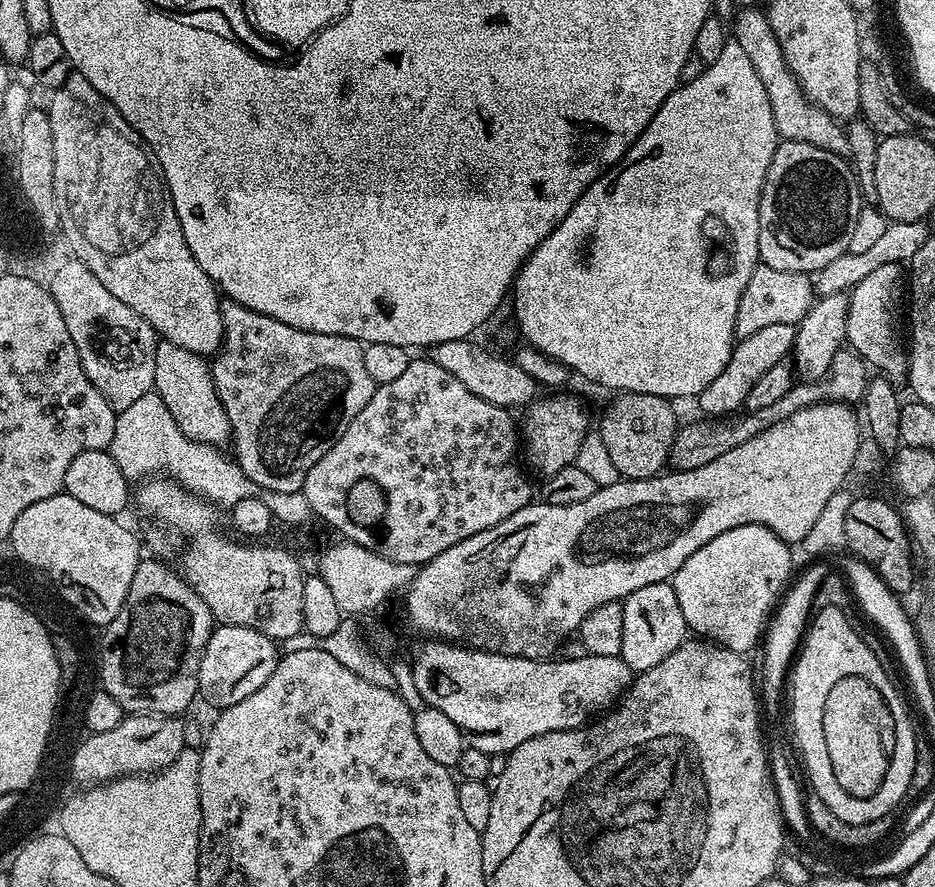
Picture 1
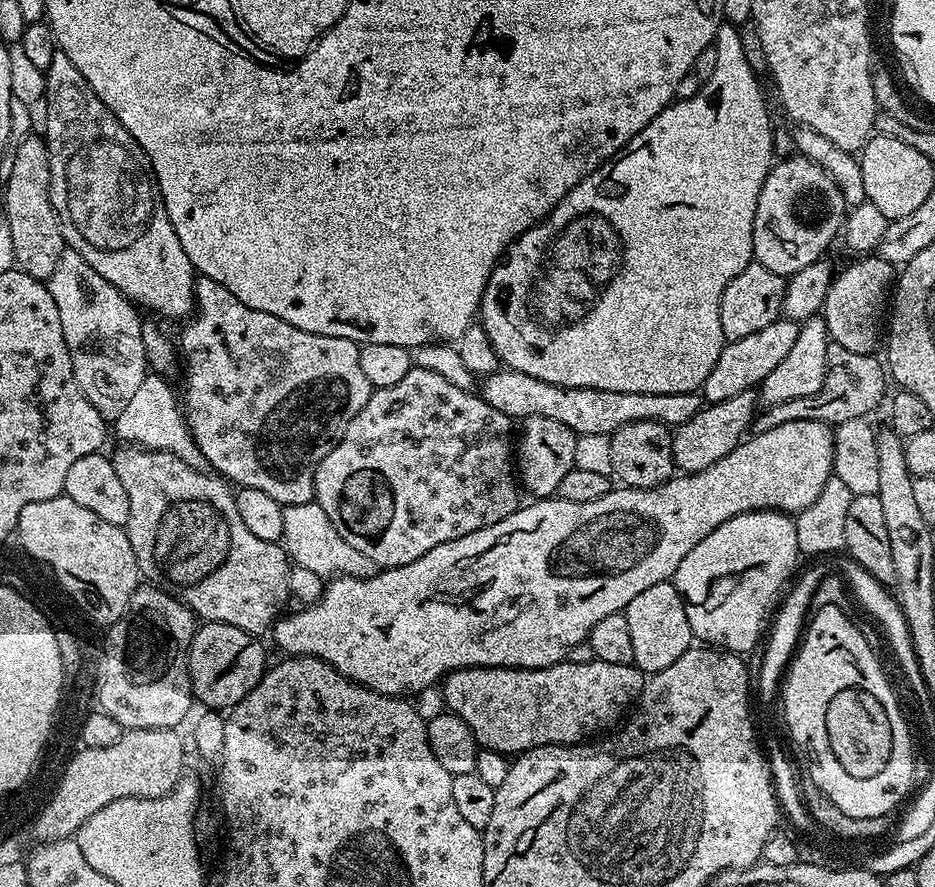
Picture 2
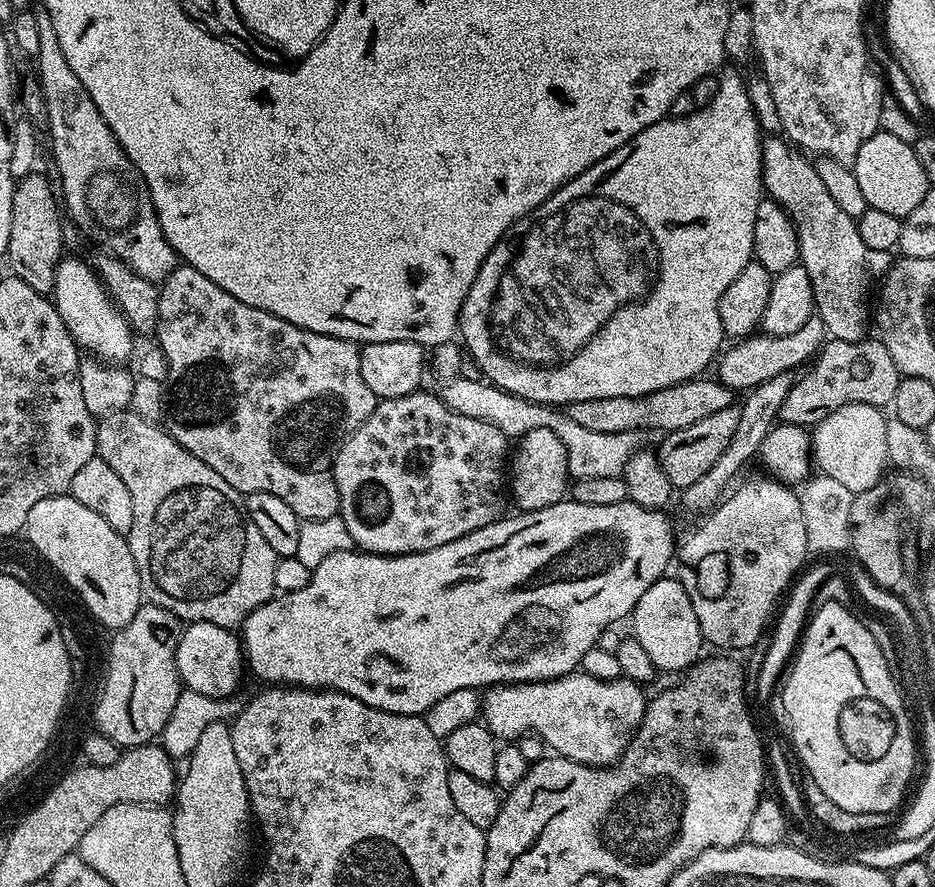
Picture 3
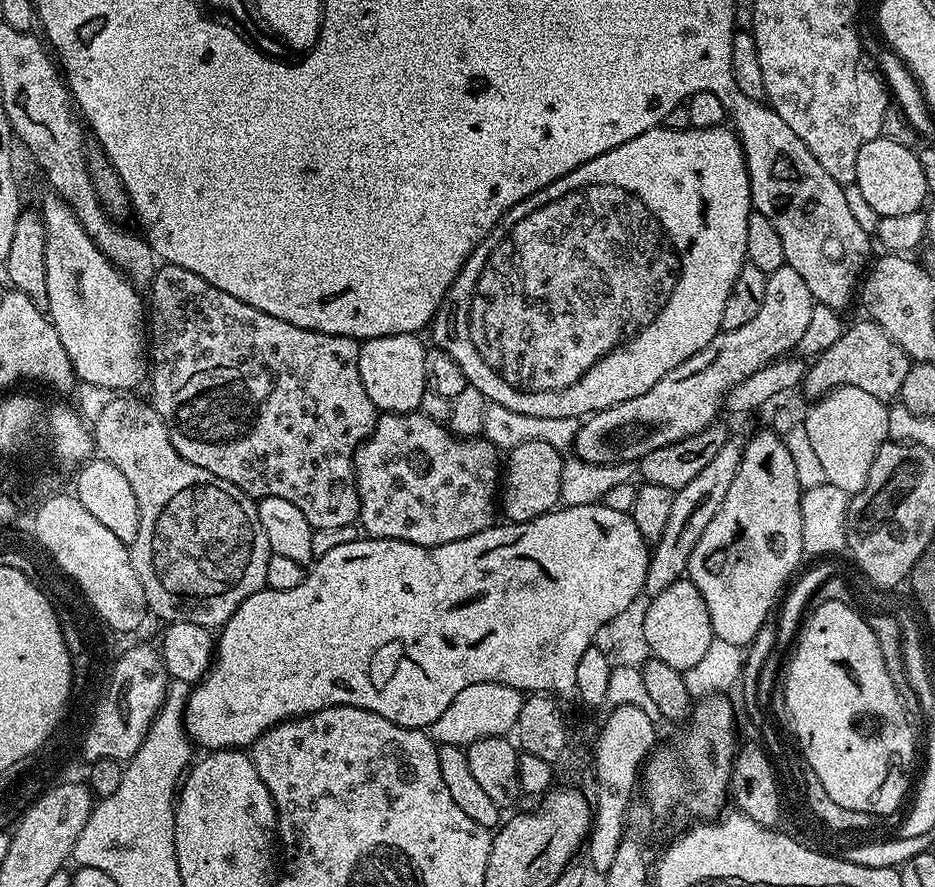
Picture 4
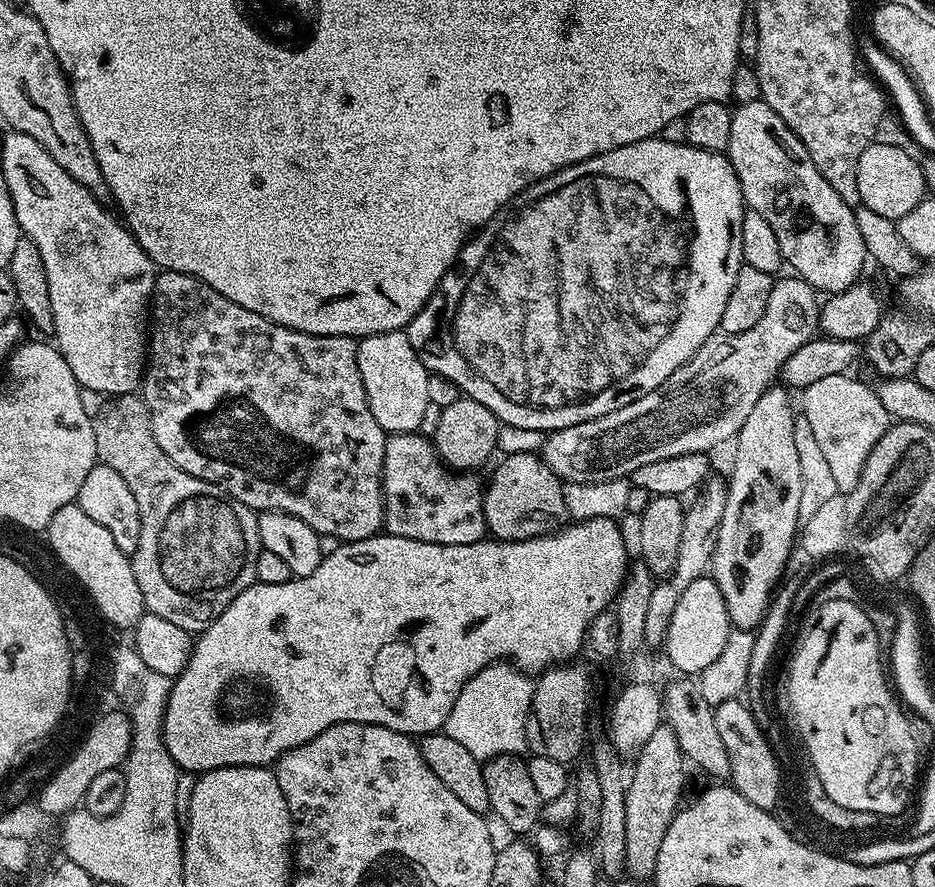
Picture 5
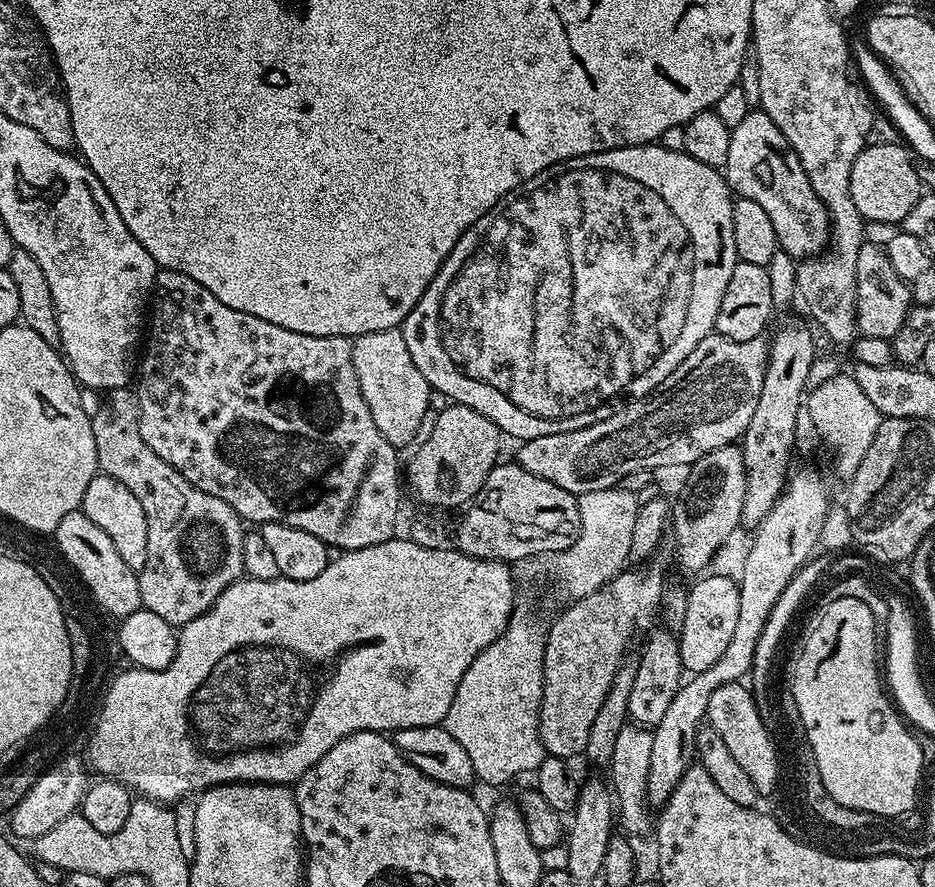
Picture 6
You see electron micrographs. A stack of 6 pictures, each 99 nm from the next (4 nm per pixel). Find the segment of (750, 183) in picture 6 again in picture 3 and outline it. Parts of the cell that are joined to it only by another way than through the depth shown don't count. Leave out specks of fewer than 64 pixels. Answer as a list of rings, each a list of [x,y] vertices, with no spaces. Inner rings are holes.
[[[776,134],[769,135],[762,144],[760,166],[763,191],[776,203],[783,206],[784,211],[796,226],[796,237],[800,247],[798,260],[804,265],[806,274],[810,278],[810,286],[816,303],[814,312],[824,323],[825,333],[831,339],[845,340],[846,342],[865,339],[869,335],[868,324],[870,328],[870,304],[868,308],[867,292],[871,290],[872,283],[874,283],[874,288],[877,281],[892,267],[893,253],[870,250],[870,246],[866,246],[866,242],[862,242],[862,237],[858,235],[856,229],[856,220],[838,208],[838,204],[826,190],[825,183],[819,178],[815,163],[787,139]]]

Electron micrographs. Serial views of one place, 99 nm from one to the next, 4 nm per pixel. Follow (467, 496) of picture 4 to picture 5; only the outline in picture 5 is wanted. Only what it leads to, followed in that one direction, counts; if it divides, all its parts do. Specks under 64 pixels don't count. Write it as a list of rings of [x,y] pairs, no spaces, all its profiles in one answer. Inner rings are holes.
[[[419,431],[398,432],[389,435],[386,439],[386,454],[382,462],[381,480],[384,482],[384,527],[383,531],[390,536],[398,538],[410,538],[414,542],[426,542],[427,544],[437,544],[438,546],[466,546],[470,542],[478,542],[485,539],[488,527],[484,521],[484,488],[482,480],[474,476],[476,474],[453,474],[446,467],[443,460],[437,455],[433,447],[433,441],[427,436],[421,436]]]

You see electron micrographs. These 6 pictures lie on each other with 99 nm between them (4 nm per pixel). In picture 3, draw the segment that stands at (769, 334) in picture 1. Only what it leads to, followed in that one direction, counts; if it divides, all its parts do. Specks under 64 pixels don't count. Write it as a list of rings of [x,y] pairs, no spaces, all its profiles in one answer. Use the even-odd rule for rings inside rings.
[[[814,314],[800,329],[794,330],[794,334],[785,336],[753,334],[737,339],[733,343],[736,344],[733,348],[725,347],[723,349],[722,355],[715,365],[715,368],[717,367],[715,375],[720,383],[731,388],[733,393],[744,394],[758,387],[762,382],[767,382],[769,378],[776,377],[777,374],[795,373],[799,364],[807,365],[821,351],[825,340],[824,323],[819,316]]]

